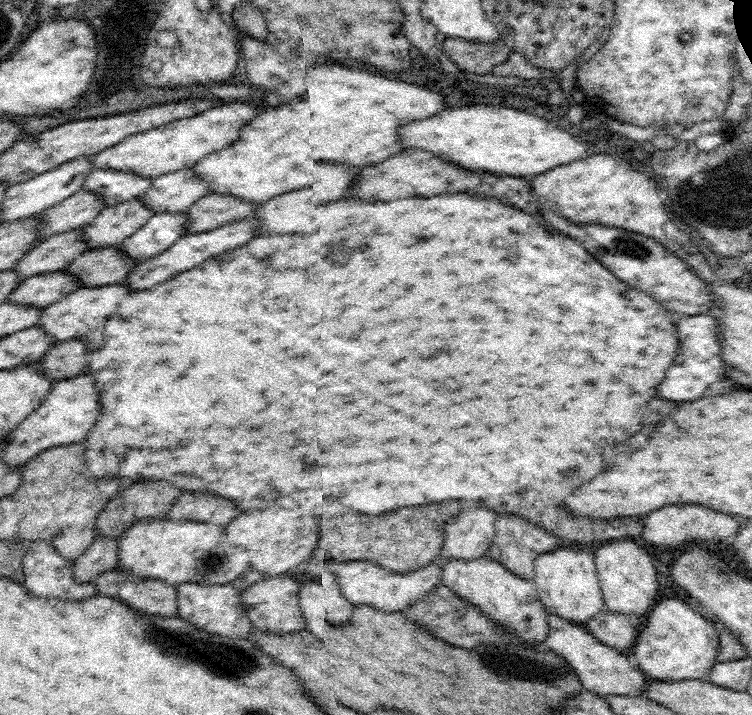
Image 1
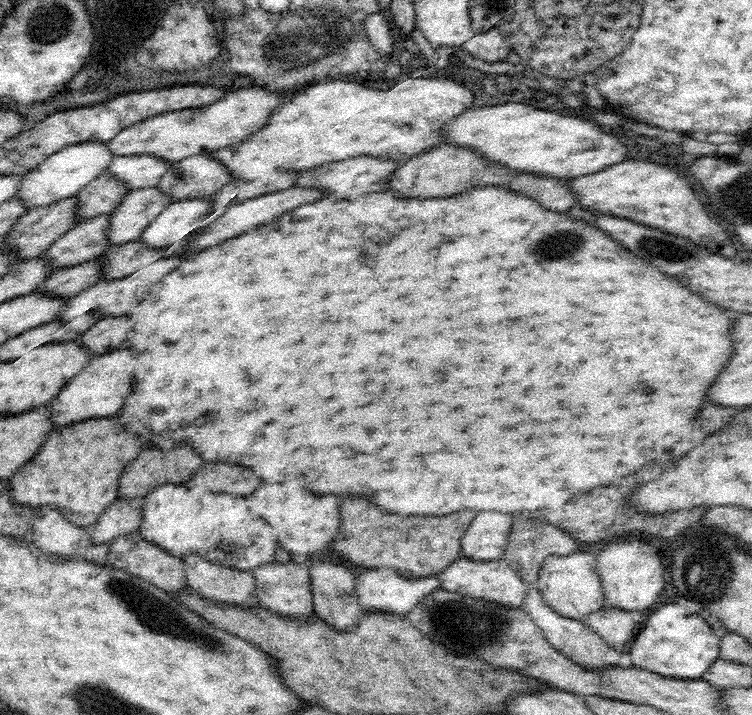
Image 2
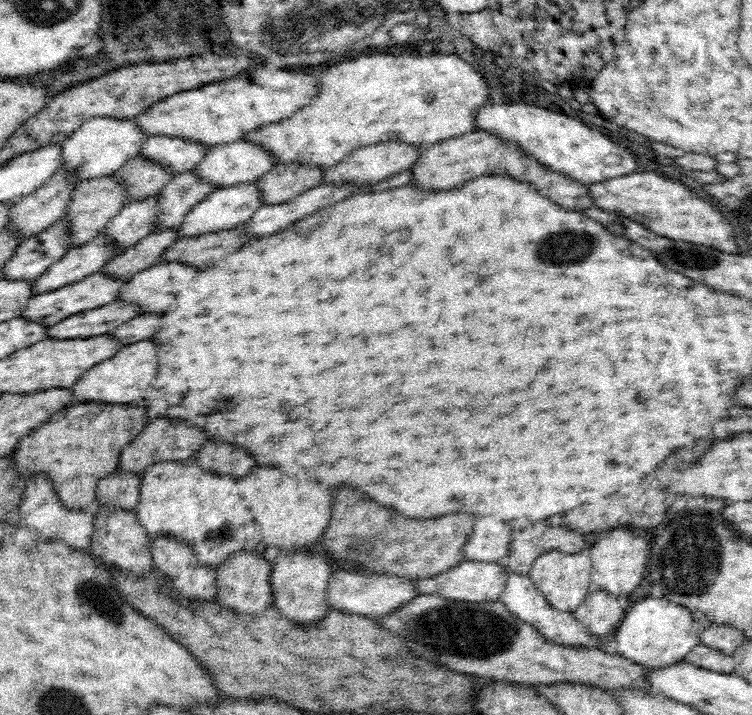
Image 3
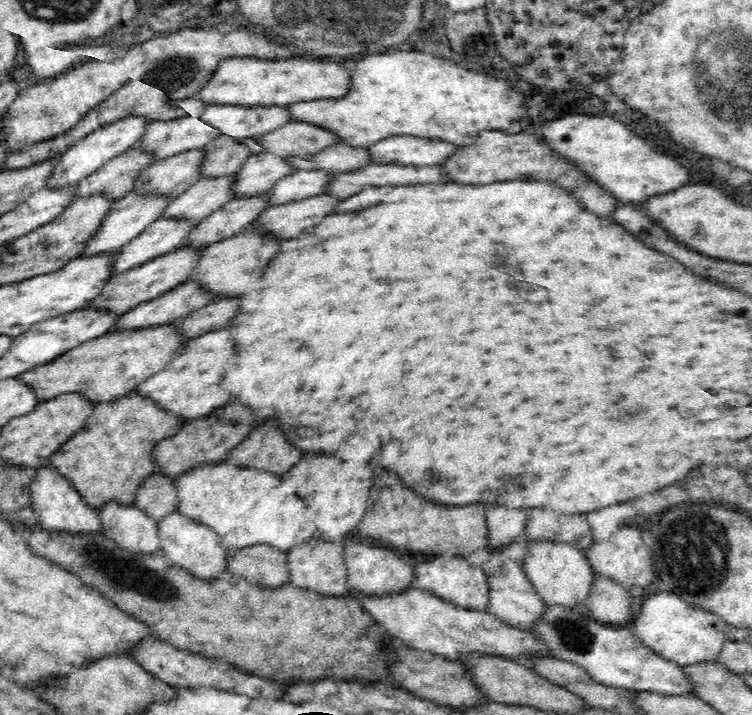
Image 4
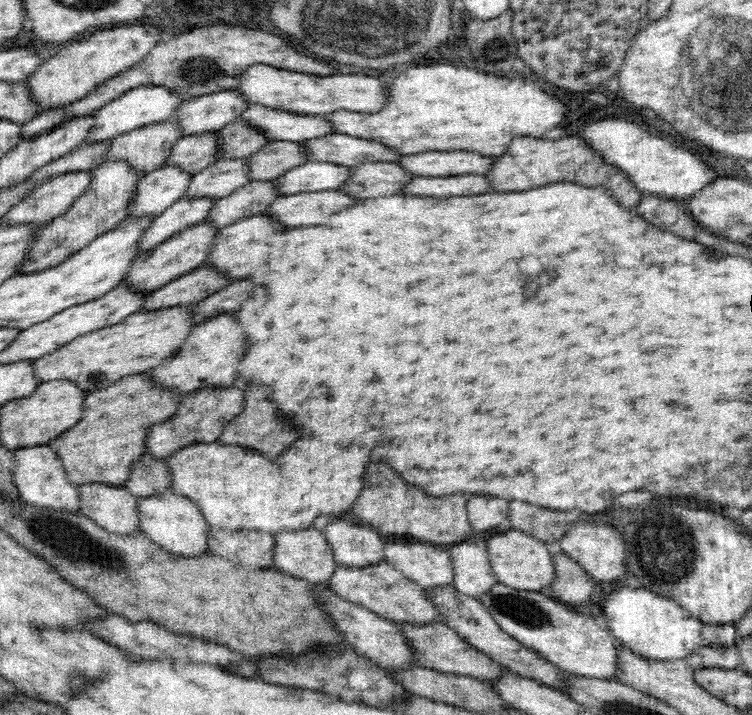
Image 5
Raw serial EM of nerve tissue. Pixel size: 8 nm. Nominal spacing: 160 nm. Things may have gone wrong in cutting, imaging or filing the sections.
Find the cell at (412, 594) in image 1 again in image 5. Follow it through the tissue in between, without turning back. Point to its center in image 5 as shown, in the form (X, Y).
(357, 545)

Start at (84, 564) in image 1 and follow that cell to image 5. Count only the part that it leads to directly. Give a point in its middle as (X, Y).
(150, 476)

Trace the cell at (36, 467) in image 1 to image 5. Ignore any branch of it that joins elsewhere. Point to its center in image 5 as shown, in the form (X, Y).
(99, 451)

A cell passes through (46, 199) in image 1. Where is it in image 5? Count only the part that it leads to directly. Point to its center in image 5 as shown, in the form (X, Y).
(211, 113)

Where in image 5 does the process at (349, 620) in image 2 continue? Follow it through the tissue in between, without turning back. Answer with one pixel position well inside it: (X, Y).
(304, 553)

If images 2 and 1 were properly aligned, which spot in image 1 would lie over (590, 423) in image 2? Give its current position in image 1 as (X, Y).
(570, 411)

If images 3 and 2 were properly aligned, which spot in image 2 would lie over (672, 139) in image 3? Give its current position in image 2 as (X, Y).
(694, 123)

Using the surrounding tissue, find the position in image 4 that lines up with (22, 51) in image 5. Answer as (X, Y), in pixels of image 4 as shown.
(24, 75)

